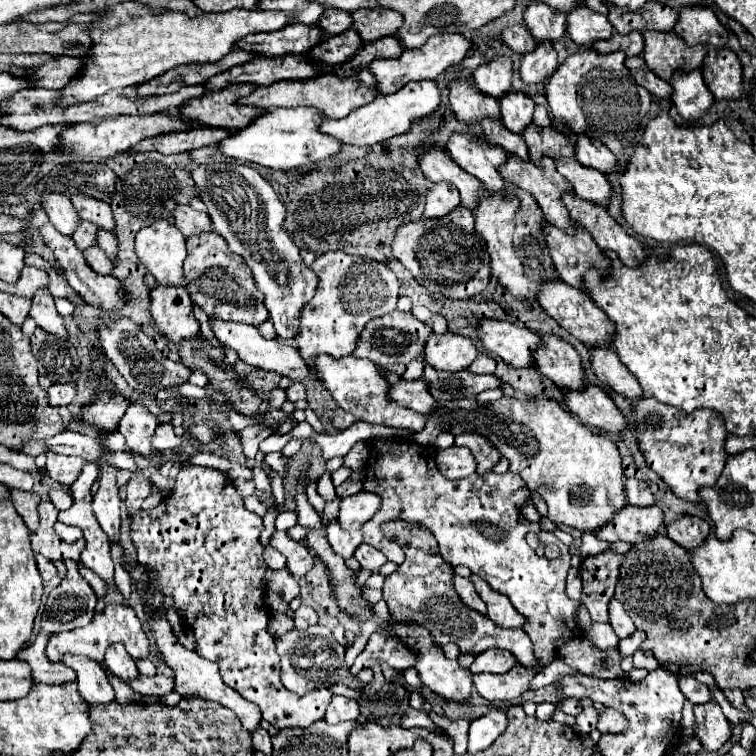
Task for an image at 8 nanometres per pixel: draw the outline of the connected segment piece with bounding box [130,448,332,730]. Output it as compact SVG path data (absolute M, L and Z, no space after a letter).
M174 448L172 452L172 464L182 462L182 472L176 476L176 486L170 498L164 498L164 506L156 506L150 512L140 510L130 516L130 538L136 546L138 560L154 568L158 588L162 588L164 596L174 598L174 608L184 614L184 626L194 632L198 642L196 652L218 664L224 684L234 688L248 702L254 702L260 708L262 718L278 730L288 726L306 728L314 724L314 720L324 718L332 694L328 688L318 688L312 692L312 700L302 700L300 696L294 696L294 692L288 692L280 682L280 660L274 638L266 632L270 612L264 604L262 578L268 566L262 560L262 546L258 542L262 518L244 508L242 498L228 476L218 470L188 464L188 458L180 448Z

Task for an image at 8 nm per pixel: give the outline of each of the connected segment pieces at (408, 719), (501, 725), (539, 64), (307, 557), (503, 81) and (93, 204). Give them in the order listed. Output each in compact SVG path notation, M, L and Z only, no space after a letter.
M408 708L406 710L406 716L402 718L402 728L412 728L412 726L422 726L422 728L432 728L432 730L438 730L438 726L430 720L428 712L426 710L414 710L414 708Z
M492 708L484 716L476 718L470 724L470 742L468 752L480 752L488 748L508 726L508 714L502 708Z
M538 42L536 52L524 54L522 64L520 64L520 78L532 86L532 84L542 84L548 76L552 76L558 68L556 60L556 50L552 48L552 42Z
M274 532L270 536L270 546L286 556L286 568L292 576L304 576L312 568L312 554L300 542L292 540L286 532Z
M494 56L476 68L472 78L480 92L500 100L512 88L512 60L508 56Z
M76 194L70 198L76 212L80 214L82 220L90 220L94 222L98 228L104 228L108 232L114 230L114 216L112 216L112 208L106 202L100 200L92 200L90 196L84 194Z

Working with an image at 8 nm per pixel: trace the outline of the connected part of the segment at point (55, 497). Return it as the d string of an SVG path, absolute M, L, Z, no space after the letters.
M48 490L48 498L56 510L66 510L72 506L72 494L64 490Z

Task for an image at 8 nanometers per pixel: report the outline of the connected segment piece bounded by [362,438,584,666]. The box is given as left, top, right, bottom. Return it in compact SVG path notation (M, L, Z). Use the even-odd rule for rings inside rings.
M372 438L370 440L370 456L368 456L366 466L364 466L364 490L380 496L382 506L374 514L374 518L370 518L362 526L364 542L374 546L376 550L380 550L390 562L401 565L405 560L405 554L396 542L390 542L384 538L382 524L388 520L400 518L400 520L406 520L410 524L426 526L428 530L434 532L438 546L440 546L440 554L448 564L468 566L472 570L472 574L478 574L496 592L502 592L504 596L508 596L512 606L528 618L528 624L524 626L524 630L534 644L534 654L542 666L550 664L554 660L554 650L560 644L564 644L566 640L584 636L582 630L578 630L578 624L574 620L574 612L580 606L580 602L570 600L564 592L566 572L570 568L568 546L558 542L560 556L554 560L548 560L544 556L538 556L526 544L524 536L528 532L540 532L540 528L538 528L538 524L532 524L532 522L522 518L522 508L526 506L532 492L526 488L526 484L522 484L522 478L518 474L512 474L512 472L496 474L492 470L486 474L476 472L474 476L468 476L468 480L456 480L454 482L454 480L446 480L438 472L436 462L434 462L434 454L436 454L436 450L432 446L420 446L416 442L392 442L392 438L386 438L386 440L384 438Z

